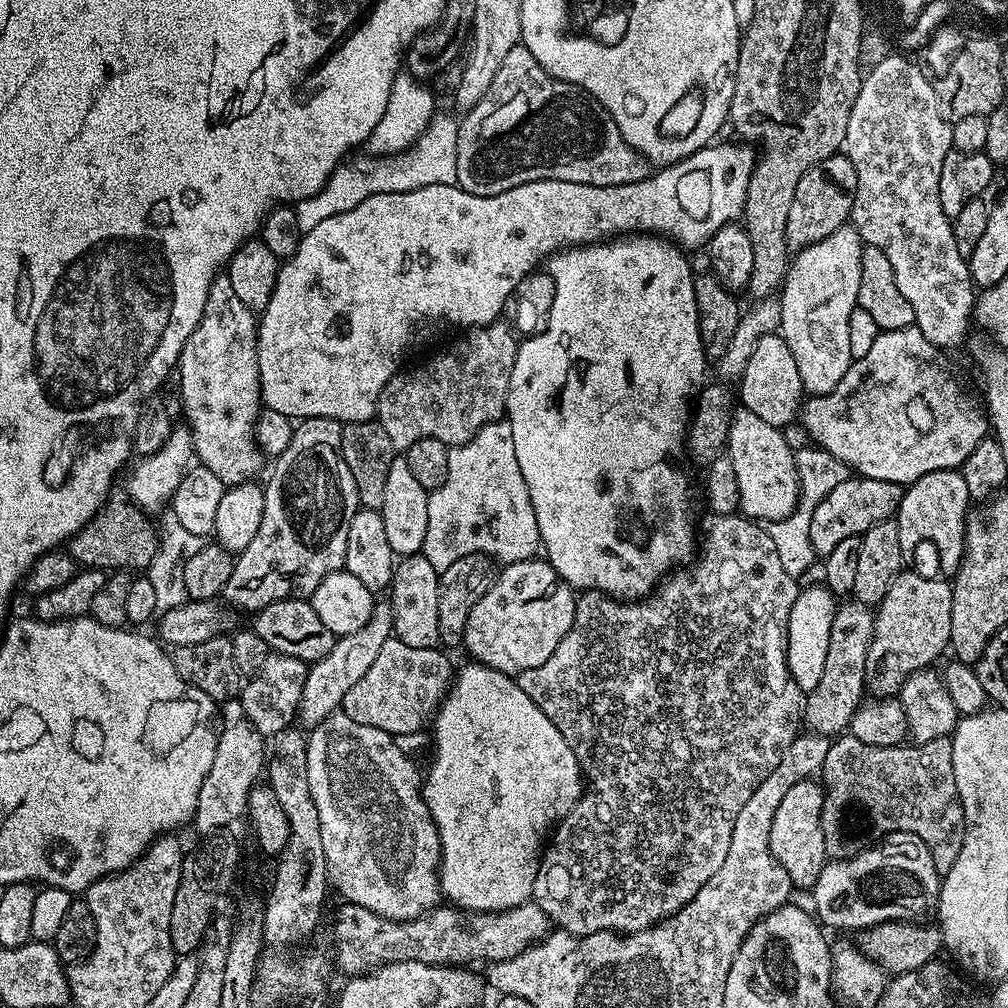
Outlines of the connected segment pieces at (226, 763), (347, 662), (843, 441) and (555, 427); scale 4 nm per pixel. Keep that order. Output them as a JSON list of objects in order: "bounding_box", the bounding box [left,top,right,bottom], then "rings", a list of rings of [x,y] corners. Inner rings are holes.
[{"bounding_box":[193,720,266,836],"rings":[[[242,720],[232,724],[219,733],[218,746],[215,747],[214,761],[210,774],[203,779],[198,794],[198,806],[193,816],[193,829],[205,836],[232,826],[232,822],[245,815],[249,792],[259,781],[266,764],[266,742],[259,731],[249,722]]]},{"bounding_box":[299,603,393,726],"rings":[[[377,603],[373,607],[368,624],[362,626],[362,630],[354,630],[354,634],[339,637],[330,654],[326,654],[326,658],[315,661],[309,667],[306,682],[302,686],[299,723],[304,726],[315,726],[321,724],[330,713],[337,711],[341,707],[346,692],[361,681],[362,676],[378,657],[386,640],[393,636],[391,603]]]},{"bounding_box":[799,327,990,486],"rings":[[[918,327],[881,332],[866,358],[853,360],[842,382],[830,394],[805,399],[799,423],[815,447],[829,452],[858,476],[907,486],[931,472],[959,469],[974,454],[974,446],[989,435],[990,421],[985,409],[964,393],[944,356]]]},{"bounding_box":[506,234,706,602],"rings":[[[651,234],[565,247],[546,264],[554,289],[546,323],[526,338],[529,340],[521,339],[516,350],[506,409],[506,419],[514,434],[514,455],[518,457],[522,478],[526,478],[526,490],[530,490],[530,506],[534,506],[534,518],[538,518],[543,555],[573,590],[604,592],[617,600],[636,602],[647,597],[669,572],[692,563],[698,552],[698,524],[692,521],[692,480],[684,469],[684,456],[690,413],[706,380],[706,361],[694,294],[694,271],[683,255],[687,256],[677,245]]]}]

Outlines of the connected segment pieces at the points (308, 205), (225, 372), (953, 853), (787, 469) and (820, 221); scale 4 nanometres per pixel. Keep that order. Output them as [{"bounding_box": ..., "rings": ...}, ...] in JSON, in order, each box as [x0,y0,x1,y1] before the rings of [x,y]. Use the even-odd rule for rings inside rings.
[{"bounding_box":[294,115,458,233],"rings":[[[433,115],[426,130],[402,152],[391,156],[364,154],[361,160],[349,159],[347,162],[340,163],[330,174],[326,186],[322,186],[322,190],[318,190],[318,194],[305,200],[296,201],[294,207],[298,214],[298,226],[301,233],[314,230],[314,226],[318,226],[318,222],[322,222],[326,218],[334,218],[334,214],[354,210],[354,206],[358,206],[358,202],[362,202],[374,194],[409,192],[415,188],[434,186],[435,184],[456,184],[458,120],[457,117],[440,115]]]},{"bounding_box":[178,274,266,486],"rings":[[[218,274],[214,278],[214,282],[210,286],[210,294],[206,294],[206,306],[202,318],[198,322],[198,326],[194,330],[194,334],[190,334],[190,338],[186,342],[186,346],[180,355],[178,365],[178,376],[180,372],[180,381],[178,387],[180,390],[180,403],[182,405],[183,415],[188,415],[186,421],[187,427],[190,429],[190,439],[194,449],[194,456],[197,456],[199,463],[205,468],[209,468],[214,474],[218,474],[218,478],[225,486],[233,484],[247,484],[257,479],[256,475],[264,468],[266,457],[260,445],[256,442],[256,420],[260,417],[262,411],[262,401],[260,398],[260,371],[258,370],[258,350],[256,349],[256,330],[258,327],[257,313],[249,310],[243,302],[238,299],[238,294],[234,294],[234,285],[230,283],[227,274]]]},{"bounding_box":[819,734,964,874],"rings":[[[840,734],[829,743],[826,750],[826,762],[820,767],[819,775],[821,777],[824,776],[824,780],[822,779],[824,805],[822,806],[820,829],[822,830],[822,842],[826,844],[828,860],[845,860],[851,856],[857,856],[859,852],[865,852],[869,846],[883,840],[884,837],[889,836],[892,832],[909,832],[918,838],[922,838],[922,842],[926,842],[926,846],[934,858],[934,866],[942,874],[948,872],[950,866],[954,866],[954,862],[958,858],[958,850],[962,850],[964,811],[962,810],[960,795],[958,794],[958,782],[954,782],[954,754],[952,753],[951,736],[934,738],[934,742],[926,742],[925,744],[912,744],[911,746],[891,748],[890,746],[870,746],[850,734]]]},{"bounding_box":[726,406,801,522],"rings":[[[740,406],[733,411],[726,454],[734,462],[740,512],[750,520],[767,522],[786,518],[801,503],[796,458],[781,429]]]},{"bounding_box":[786,154,858,249],"rings":[[[837,154],[810,166],[794,190],[794,202],[790,202],[790,218],[786,218],[786,242],[789,249],[808,248],[822,238],[830,238],[834,230],[845,227],[851,221],[854,198],[858,190],[858,174],[854,162],[847,154]]]}]

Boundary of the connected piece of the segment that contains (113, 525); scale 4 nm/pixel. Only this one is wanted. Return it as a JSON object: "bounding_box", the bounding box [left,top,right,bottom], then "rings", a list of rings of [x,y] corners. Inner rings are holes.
{"bounding_box":[66,499,158,570],"rings":[[[109,499],[94,513],[90,522],[67,541],[66,551],[77,565],[88,570],[147,569],[158,547],[156,528],[148,521],[148,516],[145,509],[136,507],[127,499]]]}

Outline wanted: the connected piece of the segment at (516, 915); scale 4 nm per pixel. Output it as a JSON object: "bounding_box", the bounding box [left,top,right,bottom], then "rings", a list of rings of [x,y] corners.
{"bounding_box":[332,902,550,977],"rings":[[[534,902],[527,904],[519,904],[505,912],[469,912],[463,908],[455,906],[437,906],[430,912],[425,912],[416,920],[391,920],[390,918],[382,918],[378,914],[374,914],[370,910],[366,910],[357,904],[341,903],[341,908],[336,912],[336,921],[332,924],[332,944],[336,947],[336,964],[342,971],[348,972],[349,977],[361,975],[372,971],[373,968],[379,968],[382,964],[393,964],[394,962],[402,962],[403,960],[413,960],[414,962],[422,962],[423,964],[442,964],[445,966],[472,966],[475,960],[484,960],[483,962],[495,962],[505,960],[506,958],[514,958],[514,954],[522,954],[522,950],[526,950],[531,944],[536,944],[539,940],[544,939],[550,932],[550,921],[547,914]]]}

